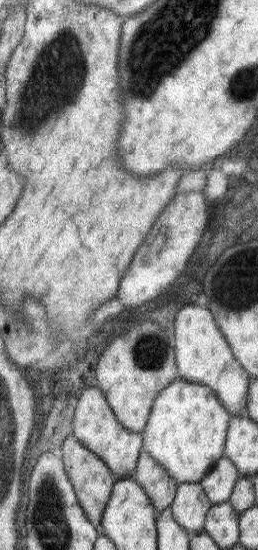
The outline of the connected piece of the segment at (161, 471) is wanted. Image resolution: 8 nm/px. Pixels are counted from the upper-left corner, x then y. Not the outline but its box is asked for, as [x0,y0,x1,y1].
[133,450,182,509]

